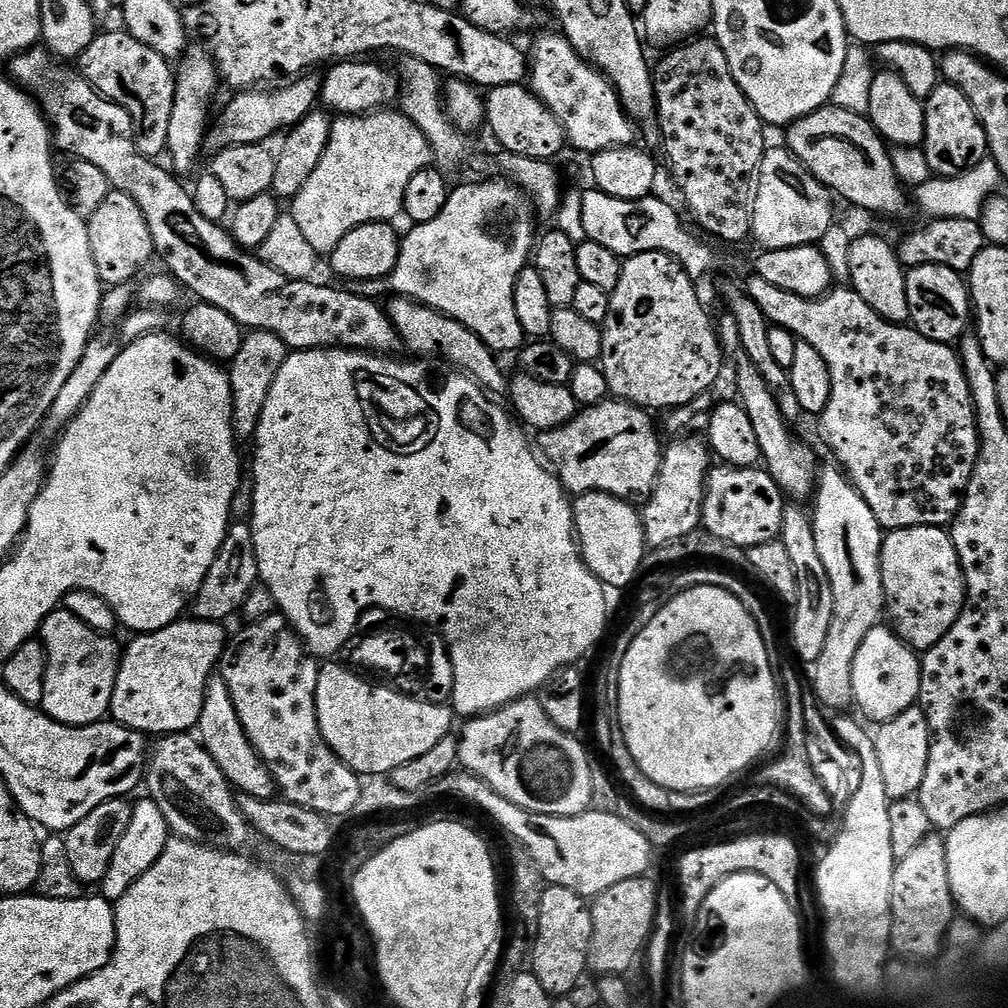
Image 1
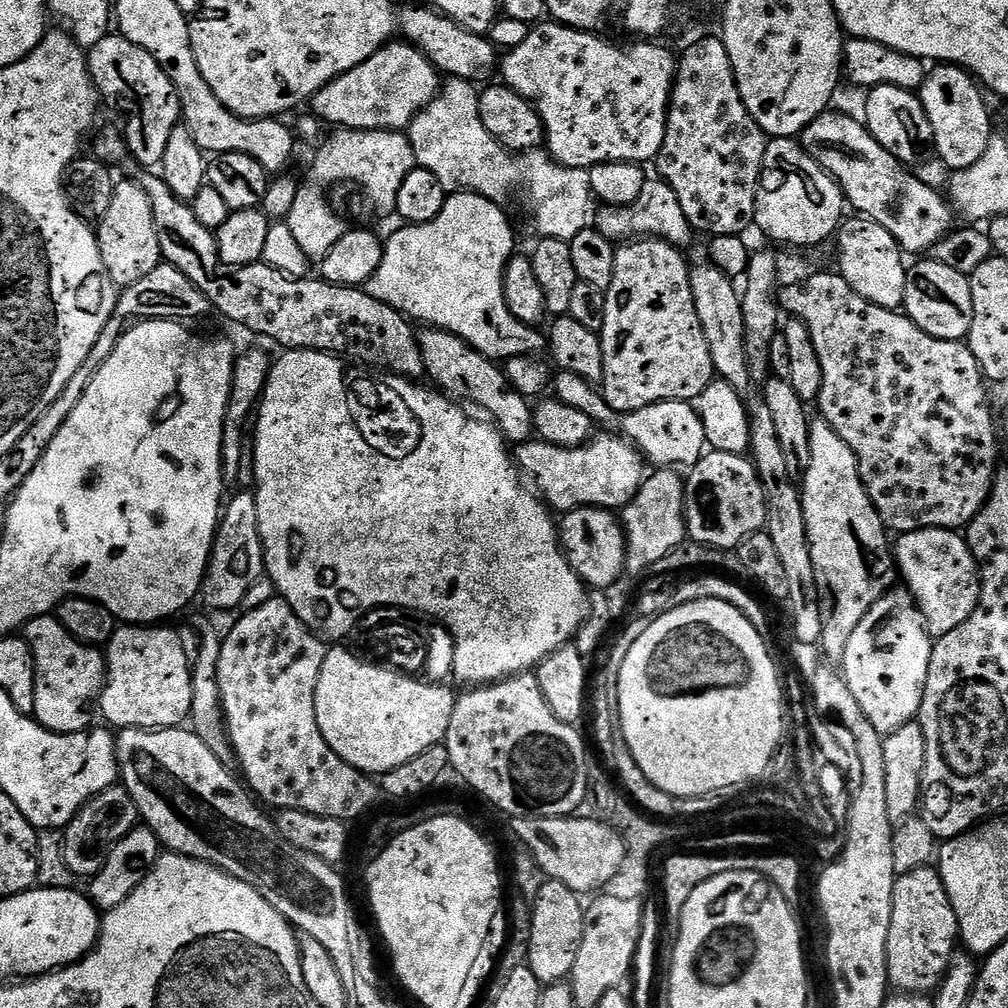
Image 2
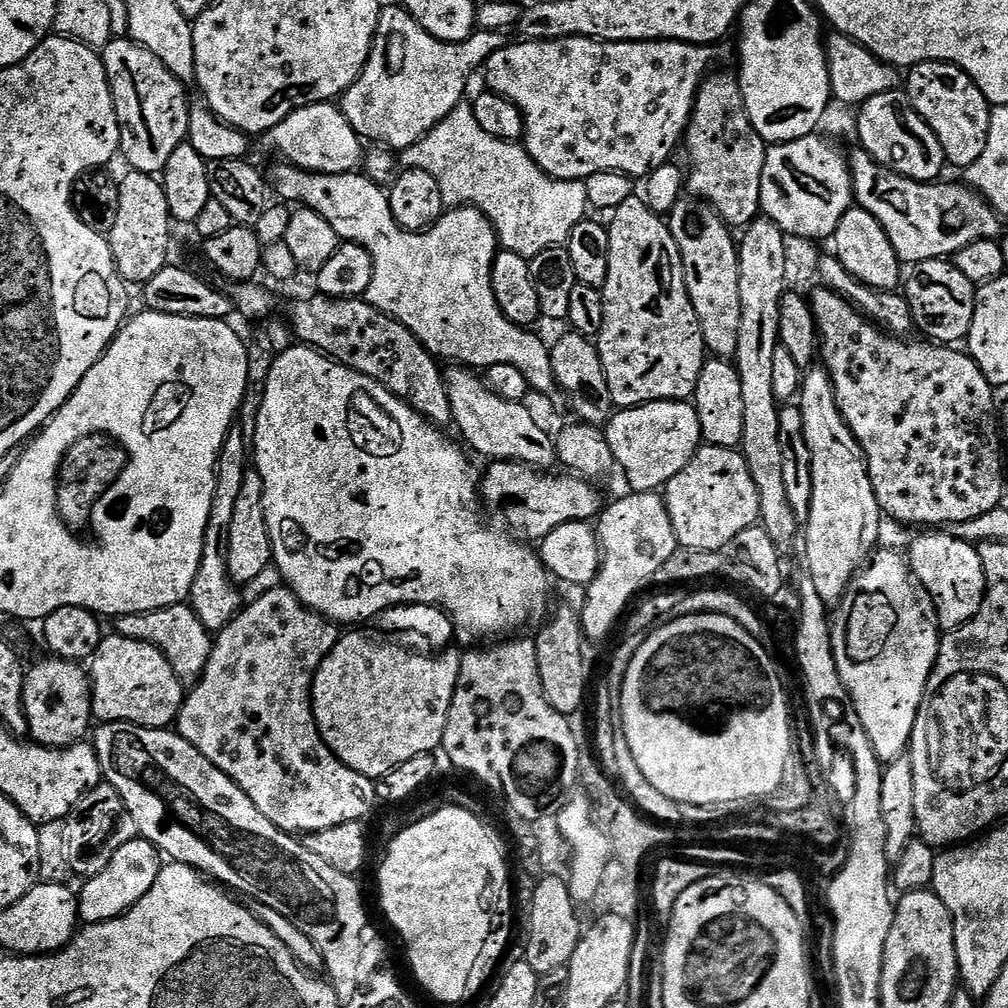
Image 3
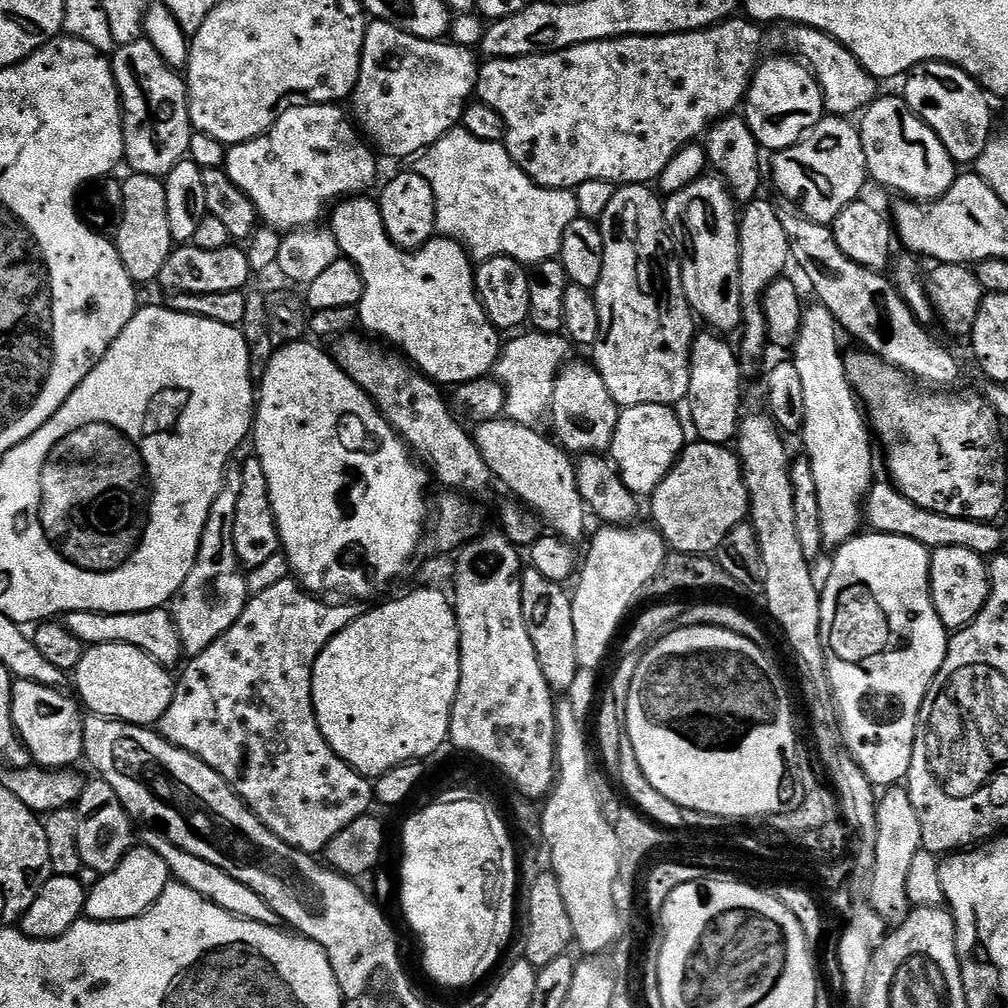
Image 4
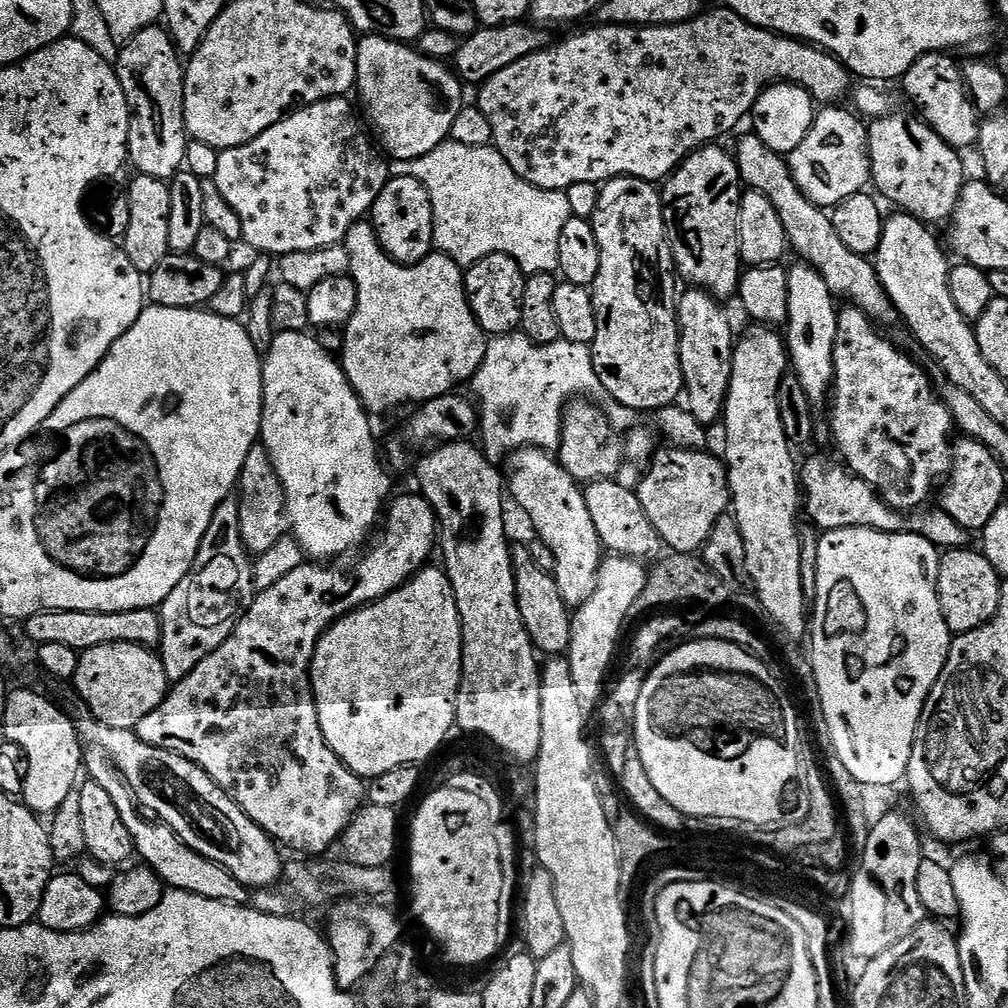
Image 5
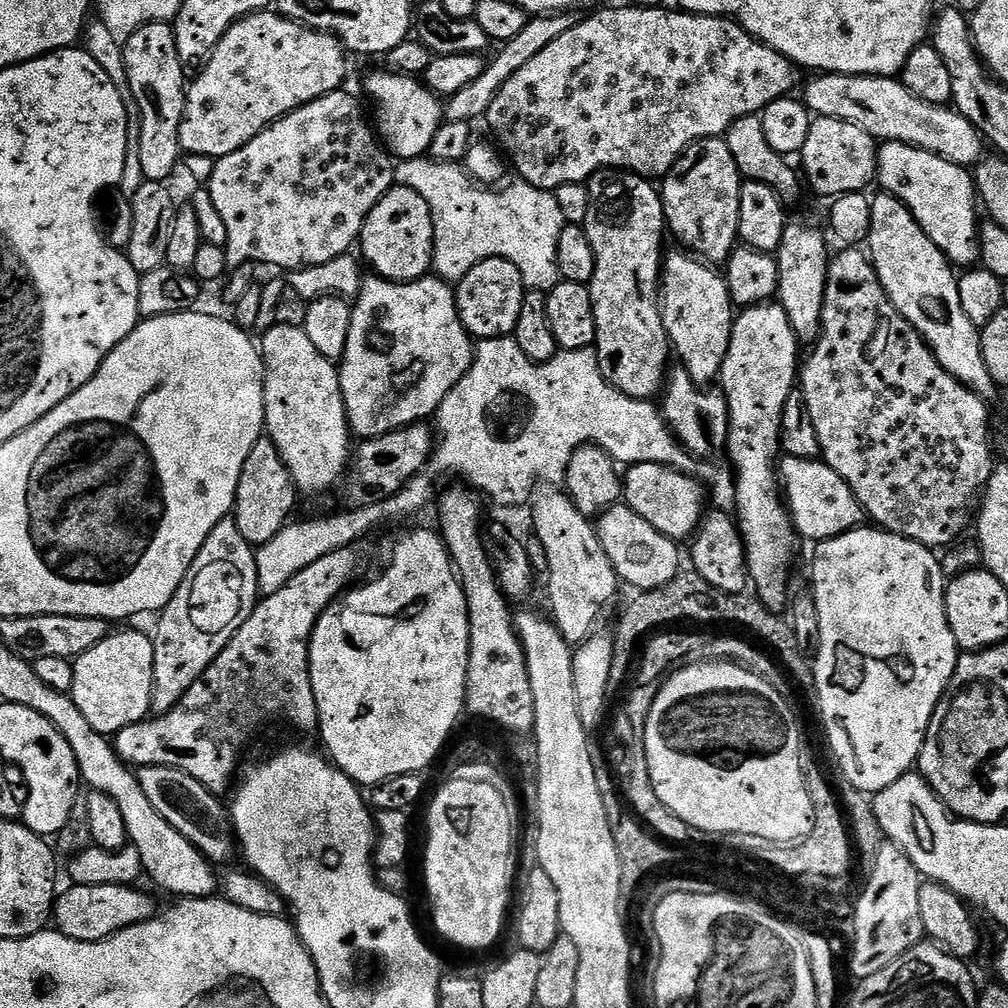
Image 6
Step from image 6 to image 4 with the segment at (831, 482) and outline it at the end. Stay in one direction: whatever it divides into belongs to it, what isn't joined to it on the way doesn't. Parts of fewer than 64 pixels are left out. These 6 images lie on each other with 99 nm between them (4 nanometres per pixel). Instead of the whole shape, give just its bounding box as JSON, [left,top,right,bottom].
[862,482,1004,558]

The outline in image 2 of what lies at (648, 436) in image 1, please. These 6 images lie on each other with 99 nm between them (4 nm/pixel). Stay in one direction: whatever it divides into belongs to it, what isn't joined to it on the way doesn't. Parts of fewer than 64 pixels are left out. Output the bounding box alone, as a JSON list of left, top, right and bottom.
[514,430,646,514]

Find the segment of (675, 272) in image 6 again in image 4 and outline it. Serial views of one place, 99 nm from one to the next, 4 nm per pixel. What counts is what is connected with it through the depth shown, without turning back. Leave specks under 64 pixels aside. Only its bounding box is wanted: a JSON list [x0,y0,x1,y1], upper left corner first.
[686,330,742,445]

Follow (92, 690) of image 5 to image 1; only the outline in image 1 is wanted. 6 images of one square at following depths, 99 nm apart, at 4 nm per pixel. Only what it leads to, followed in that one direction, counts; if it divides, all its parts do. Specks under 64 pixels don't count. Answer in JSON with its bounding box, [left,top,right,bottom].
[110,618,230,738]

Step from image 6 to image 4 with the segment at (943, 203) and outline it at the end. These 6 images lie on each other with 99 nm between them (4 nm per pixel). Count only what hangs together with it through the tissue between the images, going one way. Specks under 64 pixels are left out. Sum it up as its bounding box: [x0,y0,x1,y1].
[858,95,958,200]

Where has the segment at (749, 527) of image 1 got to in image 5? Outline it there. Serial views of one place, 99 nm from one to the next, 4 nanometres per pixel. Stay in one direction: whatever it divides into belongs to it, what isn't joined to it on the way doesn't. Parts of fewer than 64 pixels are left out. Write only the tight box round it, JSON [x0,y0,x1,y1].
[635,450,730,554]

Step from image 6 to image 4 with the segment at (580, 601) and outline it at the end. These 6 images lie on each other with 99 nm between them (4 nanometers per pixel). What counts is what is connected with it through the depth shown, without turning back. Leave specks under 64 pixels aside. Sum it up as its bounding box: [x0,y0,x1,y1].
[474,418,586,542]

